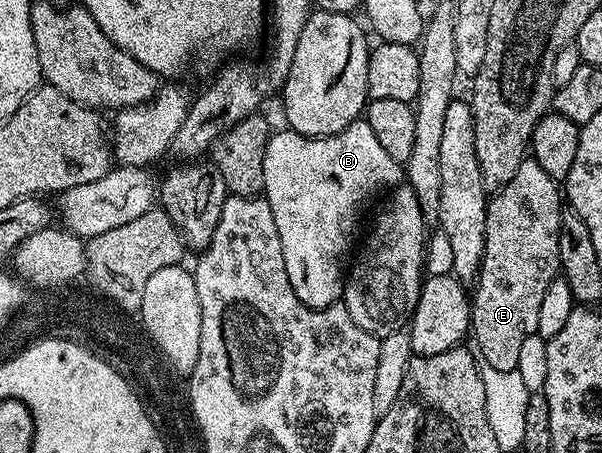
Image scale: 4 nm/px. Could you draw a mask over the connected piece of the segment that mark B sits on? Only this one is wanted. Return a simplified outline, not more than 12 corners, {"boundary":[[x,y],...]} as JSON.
{"boundary":[[362,117],[264,149],[296,297],[343,298],[356,193],[392,169]]}

